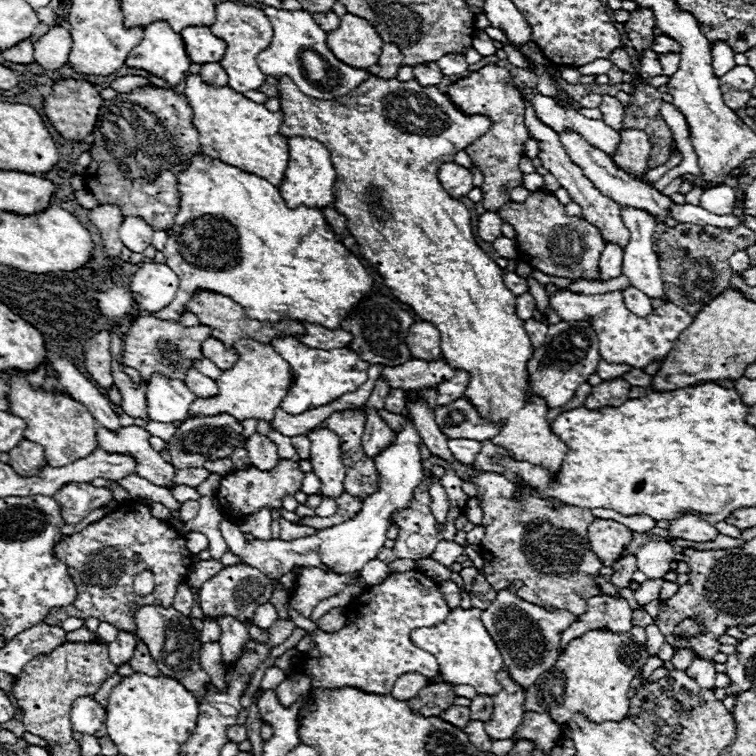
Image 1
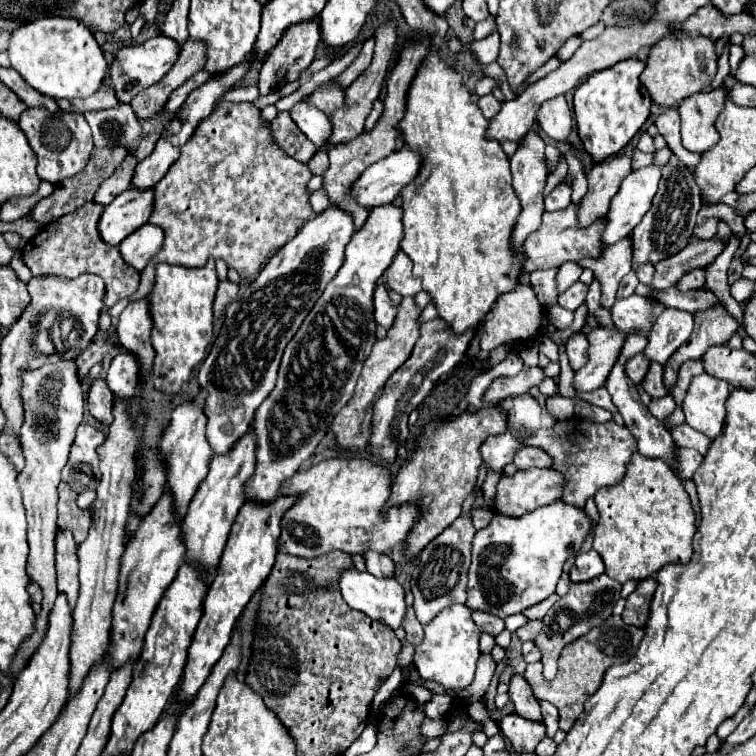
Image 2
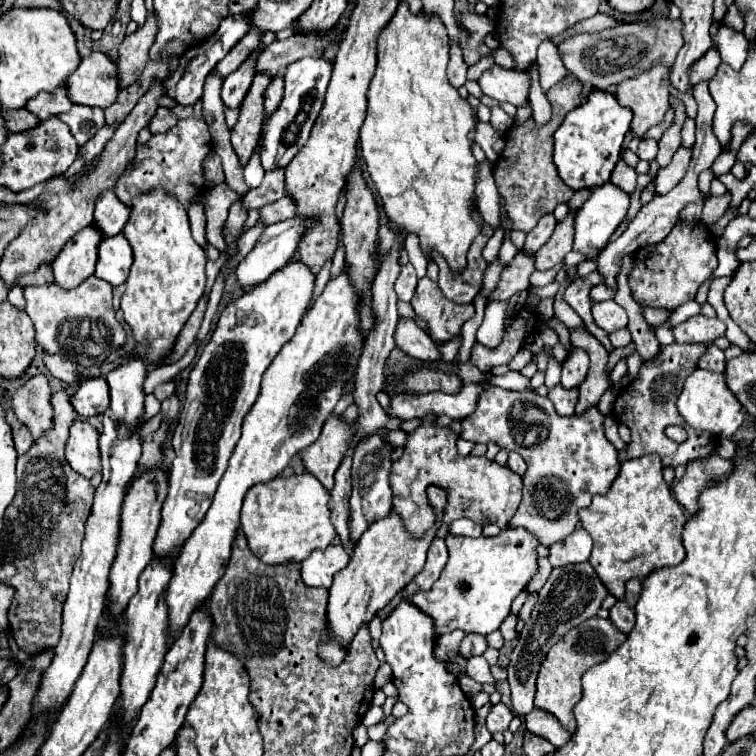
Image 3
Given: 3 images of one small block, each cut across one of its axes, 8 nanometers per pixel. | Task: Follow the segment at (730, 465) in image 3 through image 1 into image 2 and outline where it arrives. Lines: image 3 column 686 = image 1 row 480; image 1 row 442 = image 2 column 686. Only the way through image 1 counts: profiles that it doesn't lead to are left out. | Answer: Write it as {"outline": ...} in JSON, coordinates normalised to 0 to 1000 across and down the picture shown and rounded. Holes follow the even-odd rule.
{"outline":[[[902,561],[902,563],[892,566],[889,569],[889,579],[892,579],[894,590],[899,590],[899,593],[918,593],[929,603],[934,603],[937,593],[939,593],[939,585],[942,585],[937,577],[931,577],[929,571],[921,571],[910,561]]]}

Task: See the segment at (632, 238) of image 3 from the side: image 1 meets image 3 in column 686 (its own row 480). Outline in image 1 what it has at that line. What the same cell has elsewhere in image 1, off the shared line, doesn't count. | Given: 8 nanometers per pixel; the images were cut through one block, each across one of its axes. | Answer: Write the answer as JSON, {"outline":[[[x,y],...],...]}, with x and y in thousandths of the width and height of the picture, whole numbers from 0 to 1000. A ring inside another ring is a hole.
{"outline":[[[259,619],[259,622],[233,622],[230,638],[228,638],[228,640],[233,640],[233,643],[243,640],[243,643],[259,646],[259,643],[267,640],[275,630],[278,630],[278,624],[275,624],[272,619]]]}

